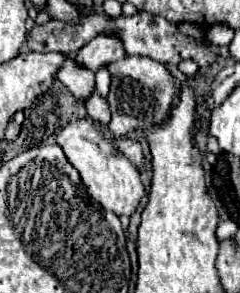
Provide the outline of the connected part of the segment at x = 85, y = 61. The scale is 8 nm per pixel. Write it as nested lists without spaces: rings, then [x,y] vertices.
[[[96,35],[96,39],[92,39],[78,51],[76,61],[92,71],[98,71],[106,63],[118,61],[124,55],[124,45],[120,43],[120,39],[116,39],[116,35]]]

